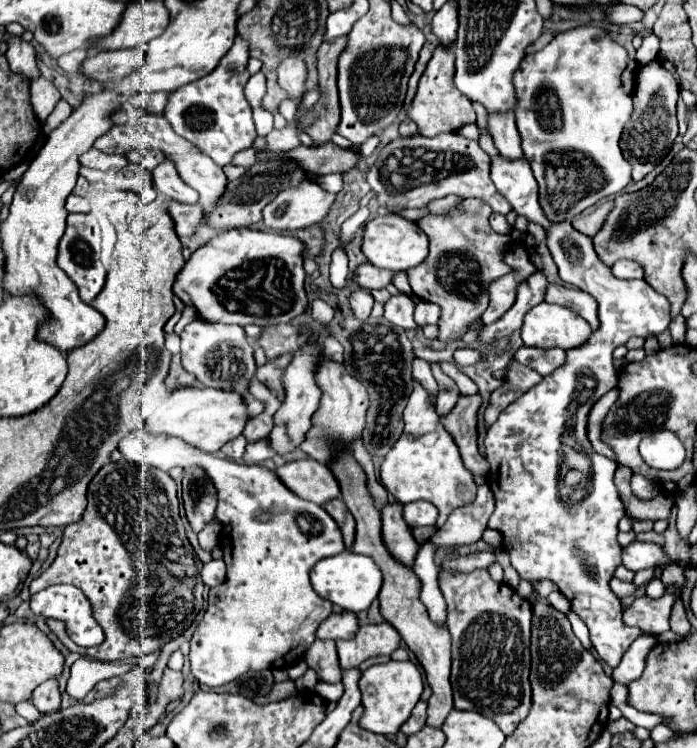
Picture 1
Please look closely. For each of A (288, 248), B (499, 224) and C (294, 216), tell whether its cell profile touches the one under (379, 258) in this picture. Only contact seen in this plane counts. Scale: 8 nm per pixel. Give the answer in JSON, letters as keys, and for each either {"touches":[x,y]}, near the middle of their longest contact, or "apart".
{"A":"apart","B":"apart","C":"apart"}

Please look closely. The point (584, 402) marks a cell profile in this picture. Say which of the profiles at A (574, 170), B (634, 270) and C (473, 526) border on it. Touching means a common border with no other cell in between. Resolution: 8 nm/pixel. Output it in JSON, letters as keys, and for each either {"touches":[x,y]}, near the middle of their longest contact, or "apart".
{"A":{"touches":[538,195]},"B":{"touches":[623,278]},"C":{"touches":[494,503]}}

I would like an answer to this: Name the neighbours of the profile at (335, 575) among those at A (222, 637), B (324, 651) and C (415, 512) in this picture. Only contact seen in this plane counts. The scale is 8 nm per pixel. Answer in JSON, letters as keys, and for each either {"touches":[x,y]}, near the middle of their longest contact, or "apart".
{"A":{"touches":[310,581]},"B":"apart","C":"apart"}

